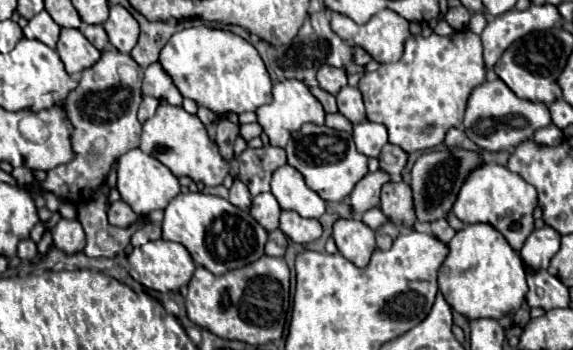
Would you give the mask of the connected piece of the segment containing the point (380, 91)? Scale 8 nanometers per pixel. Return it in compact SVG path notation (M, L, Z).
M466 29L466 31L456 31L448 37L440 37L436 33L432 33L430 37L412 35L406 41L402 59L396 63L380 65L374 73L364 73L364 77L358 83L358 89L364 97L368 121L382 123L388 129L388 141L392 145L402 147L406 153L414 153L414 151L424 151L440 145L448 129L452 127L462 129L466 101L472 89L482 85L484 79L486 79L486 67L482 59L480 35Z

